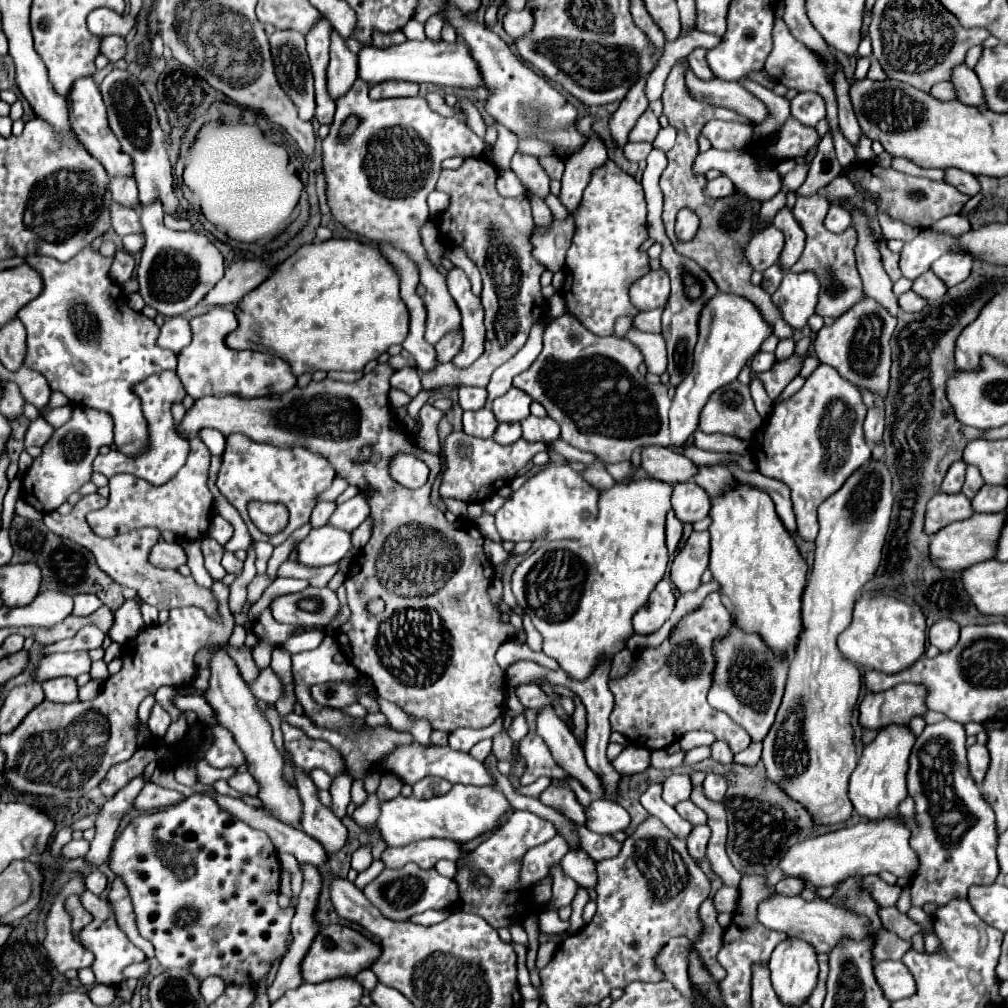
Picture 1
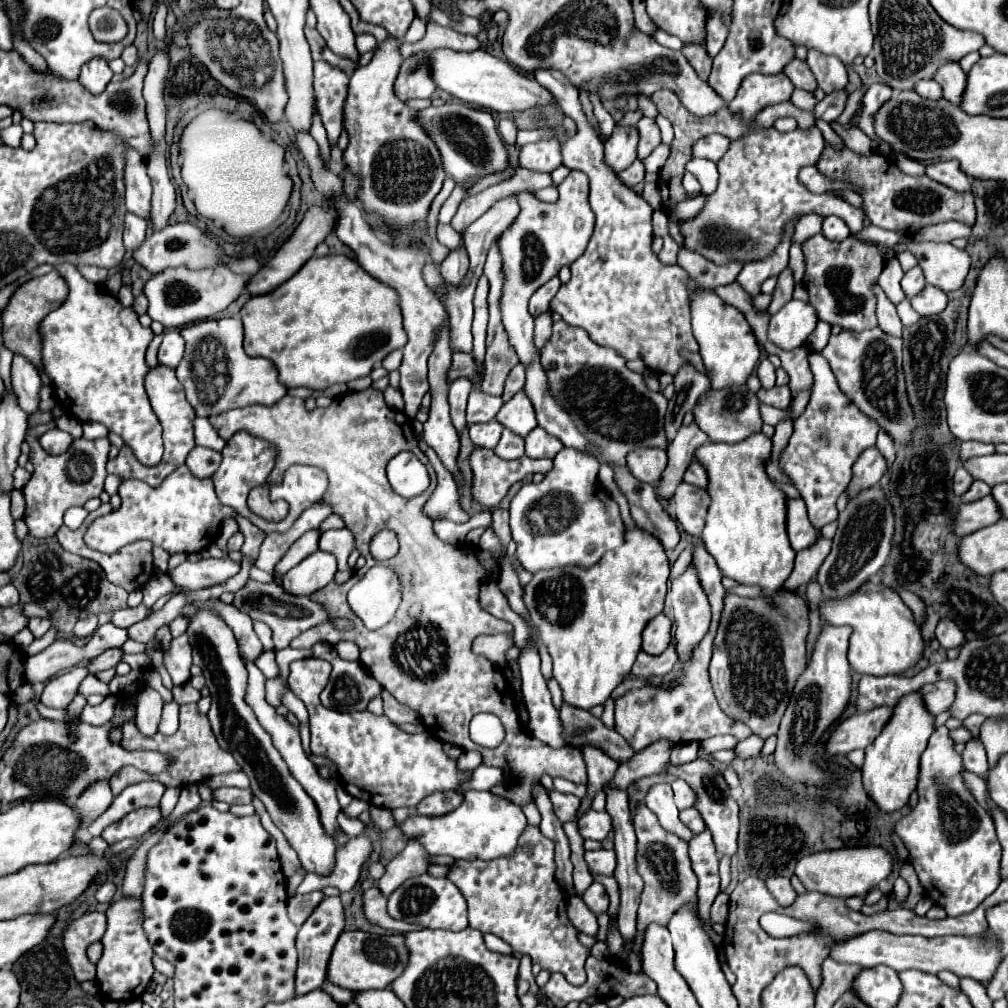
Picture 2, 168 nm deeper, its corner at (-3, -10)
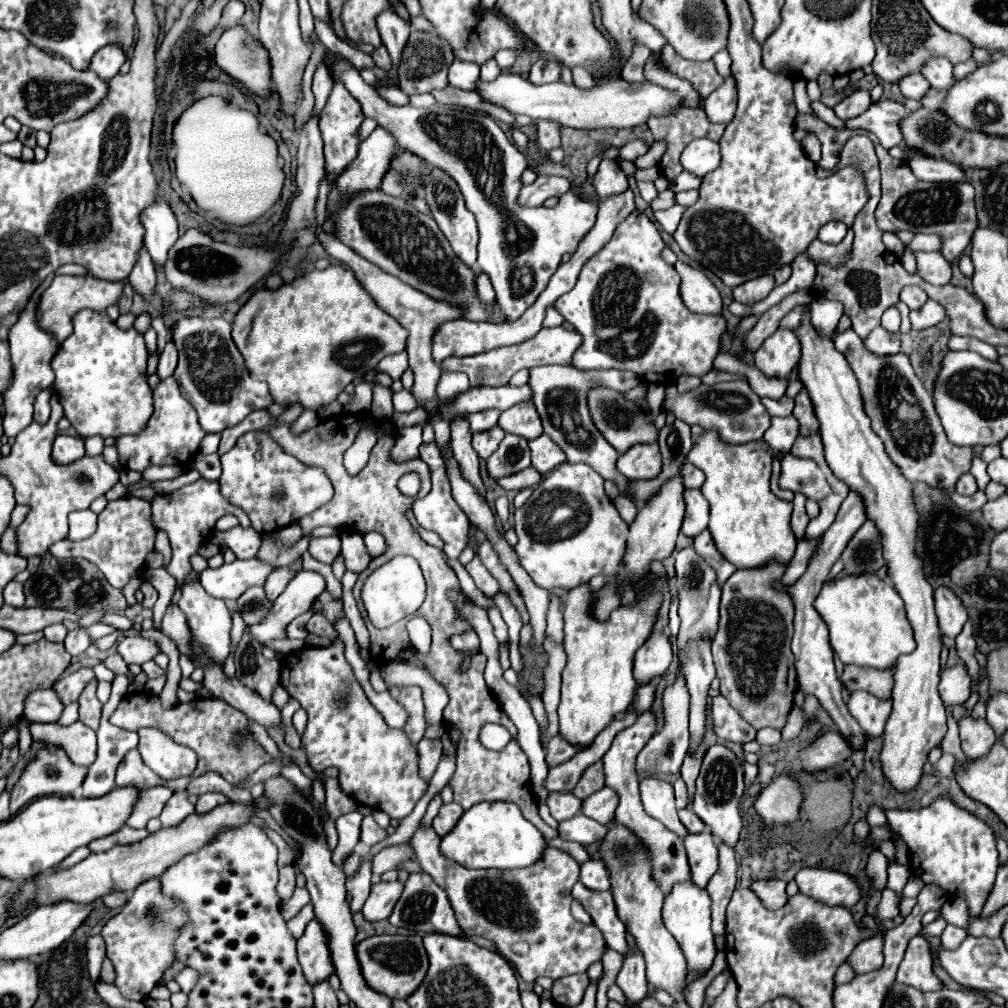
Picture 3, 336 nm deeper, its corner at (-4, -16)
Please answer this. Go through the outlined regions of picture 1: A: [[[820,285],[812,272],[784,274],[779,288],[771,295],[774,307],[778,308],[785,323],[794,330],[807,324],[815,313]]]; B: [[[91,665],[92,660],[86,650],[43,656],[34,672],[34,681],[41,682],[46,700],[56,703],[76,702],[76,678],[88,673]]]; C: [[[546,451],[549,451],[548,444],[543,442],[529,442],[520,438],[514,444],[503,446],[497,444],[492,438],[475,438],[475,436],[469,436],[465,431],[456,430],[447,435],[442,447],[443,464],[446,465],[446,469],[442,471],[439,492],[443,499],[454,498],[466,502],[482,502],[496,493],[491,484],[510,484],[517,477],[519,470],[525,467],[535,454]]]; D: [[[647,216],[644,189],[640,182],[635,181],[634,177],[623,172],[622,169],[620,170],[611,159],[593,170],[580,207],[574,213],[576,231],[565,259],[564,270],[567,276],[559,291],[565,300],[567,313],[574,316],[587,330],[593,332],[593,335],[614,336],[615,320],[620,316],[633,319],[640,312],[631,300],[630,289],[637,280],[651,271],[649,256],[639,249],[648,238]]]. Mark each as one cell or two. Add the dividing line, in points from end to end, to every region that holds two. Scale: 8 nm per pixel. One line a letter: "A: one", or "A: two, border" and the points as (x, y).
A: one
B: two, border (75, 678), (69, 675), (58, 675), (44, 679), (41, 682)
C: one
D: one

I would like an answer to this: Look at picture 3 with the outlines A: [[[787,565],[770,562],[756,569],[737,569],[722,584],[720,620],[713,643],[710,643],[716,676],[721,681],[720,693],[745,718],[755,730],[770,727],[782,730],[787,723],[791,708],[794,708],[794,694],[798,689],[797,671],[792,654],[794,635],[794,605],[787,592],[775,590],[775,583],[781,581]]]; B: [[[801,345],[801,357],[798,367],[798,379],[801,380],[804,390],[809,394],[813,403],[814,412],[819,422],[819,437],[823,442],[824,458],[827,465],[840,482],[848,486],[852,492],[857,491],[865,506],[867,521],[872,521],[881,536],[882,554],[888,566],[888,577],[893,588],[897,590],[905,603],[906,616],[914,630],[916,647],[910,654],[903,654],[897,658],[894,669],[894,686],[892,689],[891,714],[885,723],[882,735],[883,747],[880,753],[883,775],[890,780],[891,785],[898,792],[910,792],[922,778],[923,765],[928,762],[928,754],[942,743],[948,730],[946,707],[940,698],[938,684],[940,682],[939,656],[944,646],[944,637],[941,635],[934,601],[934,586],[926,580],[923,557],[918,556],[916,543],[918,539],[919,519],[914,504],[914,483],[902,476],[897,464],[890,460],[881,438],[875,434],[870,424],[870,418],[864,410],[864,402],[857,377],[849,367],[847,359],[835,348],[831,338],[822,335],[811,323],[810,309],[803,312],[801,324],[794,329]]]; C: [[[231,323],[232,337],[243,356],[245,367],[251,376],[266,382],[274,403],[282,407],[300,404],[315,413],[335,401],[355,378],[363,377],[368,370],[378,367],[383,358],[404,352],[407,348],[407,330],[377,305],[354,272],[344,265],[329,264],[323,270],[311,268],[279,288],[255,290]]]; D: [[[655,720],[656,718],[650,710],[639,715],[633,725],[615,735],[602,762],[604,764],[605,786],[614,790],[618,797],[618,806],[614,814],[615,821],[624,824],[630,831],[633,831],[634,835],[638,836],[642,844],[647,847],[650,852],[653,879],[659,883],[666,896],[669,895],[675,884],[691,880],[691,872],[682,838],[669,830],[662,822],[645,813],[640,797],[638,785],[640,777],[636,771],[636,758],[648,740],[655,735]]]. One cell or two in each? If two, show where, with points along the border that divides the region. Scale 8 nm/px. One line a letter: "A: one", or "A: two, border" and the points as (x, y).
A: one
B: one
C: one
D: one

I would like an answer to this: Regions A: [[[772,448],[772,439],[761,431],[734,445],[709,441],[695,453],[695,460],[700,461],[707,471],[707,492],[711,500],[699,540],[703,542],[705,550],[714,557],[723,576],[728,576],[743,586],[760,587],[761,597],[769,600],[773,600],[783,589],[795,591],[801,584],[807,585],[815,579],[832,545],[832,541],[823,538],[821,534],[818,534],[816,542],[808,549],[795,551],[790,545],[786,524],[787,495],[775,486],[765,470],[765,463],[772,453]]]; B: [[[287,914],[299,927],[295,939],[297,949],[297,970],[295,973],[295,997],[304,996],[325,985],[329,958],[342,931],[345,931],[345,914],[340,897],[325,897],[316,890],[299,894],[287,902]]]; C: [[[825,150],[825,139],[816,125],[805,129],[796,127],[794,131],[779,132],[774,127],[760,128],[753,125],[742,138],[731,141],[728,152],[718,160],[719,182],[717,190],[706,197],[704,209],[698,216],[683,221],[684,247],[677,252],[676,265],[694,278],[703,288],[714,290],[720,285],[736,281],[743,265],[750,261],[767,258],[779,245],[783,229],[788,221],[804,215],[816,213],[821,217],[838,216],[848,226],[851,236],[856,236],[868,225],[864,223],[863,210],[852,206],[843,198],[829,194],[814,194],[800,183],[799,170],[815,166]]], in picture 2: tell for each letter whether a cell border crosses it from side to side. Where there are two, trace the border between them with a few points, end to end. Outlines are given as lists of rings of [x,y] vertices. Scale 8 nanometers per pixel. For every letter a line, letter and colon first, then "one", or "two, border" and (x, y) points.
A: two, border (797, 551), (794, 557), (794, 565), (789, 576), (783, 582), (783, 588)
B: two, border (324, 896), (311, 912), (300, 927)
C: two, border (684, 247), (697, 251), (716, 263), (723, 263), (728, 259), (735, 258), (743, 264)

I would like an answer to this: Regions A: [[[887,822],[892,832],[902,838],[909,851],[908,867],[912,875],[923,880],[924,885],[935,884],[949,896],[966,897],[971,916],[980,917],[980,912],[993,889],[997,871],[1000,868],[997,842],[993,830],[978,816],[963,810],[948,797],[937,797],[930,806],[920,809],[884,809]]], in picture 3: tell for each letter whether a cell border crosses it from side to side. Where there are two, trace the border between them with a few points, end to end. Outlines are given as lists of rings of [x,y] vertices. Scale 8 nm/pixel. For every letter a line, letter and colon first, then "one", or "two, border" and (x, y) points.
A: one

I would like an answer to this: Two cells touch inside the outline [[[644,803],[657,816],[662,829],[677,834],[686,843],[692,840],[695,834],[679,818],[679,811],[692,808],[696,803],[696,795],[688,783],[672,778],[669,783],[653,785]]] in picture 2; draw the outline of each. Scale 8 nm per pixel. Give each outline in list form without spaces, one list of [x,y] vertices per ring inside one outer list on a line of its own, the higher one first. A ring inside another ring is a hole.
[[[672,778],[670,783],[673,790],[673,800],[678,811],[692,808],[693,803],[696,803],[696,795],[693,793],[692,788],[688,786],[688,783],[681,780],[681,778]]]
[[[670,782],[653,785],[648,790],[644,803],[657,816],[662,829],[677,834],[678,838],[686,843],[692,840],[695,834],[679,818],[679,811],[673,800]]]

